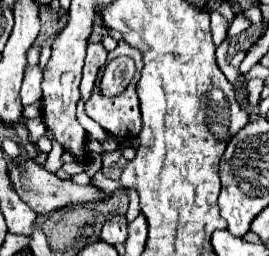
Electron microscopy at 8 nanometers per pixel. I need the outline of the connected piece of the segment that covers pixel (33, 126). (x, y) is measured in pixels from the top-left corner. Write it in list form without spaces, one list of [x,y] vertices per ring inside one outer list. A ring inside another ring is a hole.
[[[32,118],[32,120],[28,120],[26,124],[28,124],[28,136],[32,136],[32,144],[38,144],[40,136],[42,136],[44,130],[46,130],[42,118]]]

